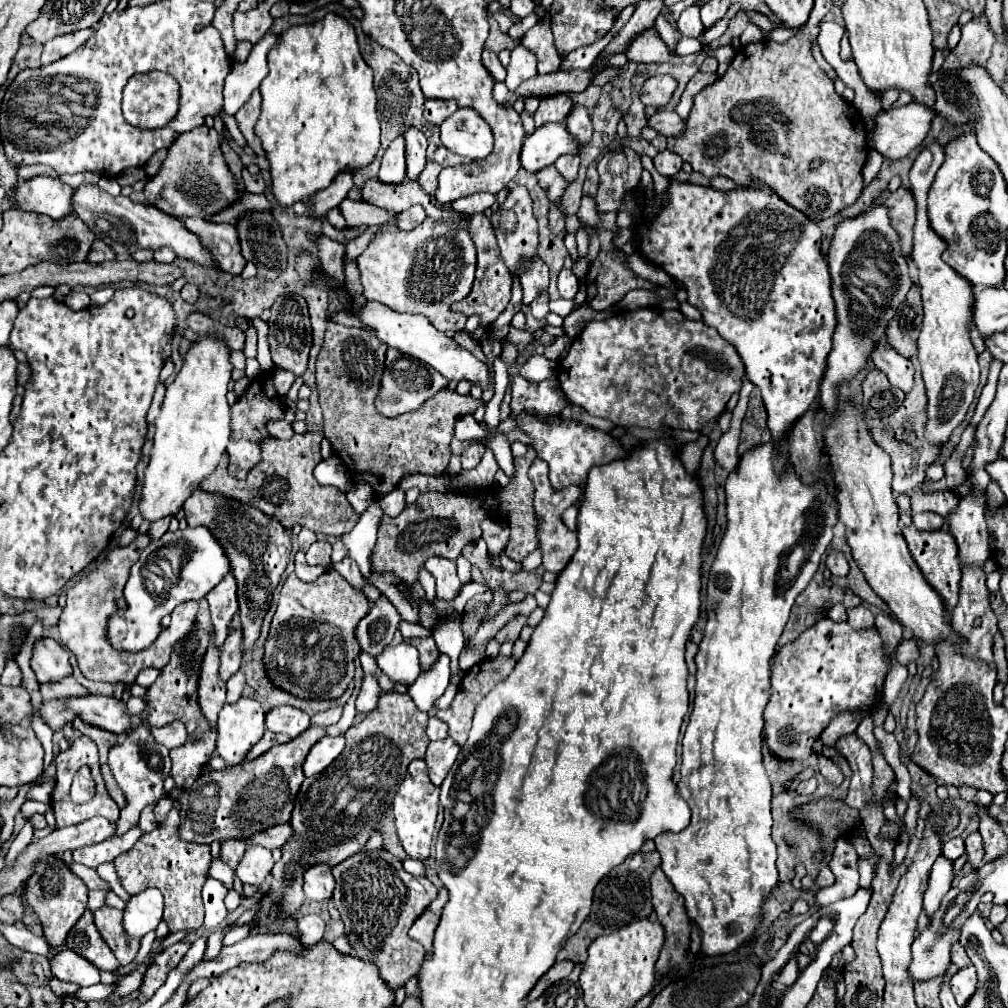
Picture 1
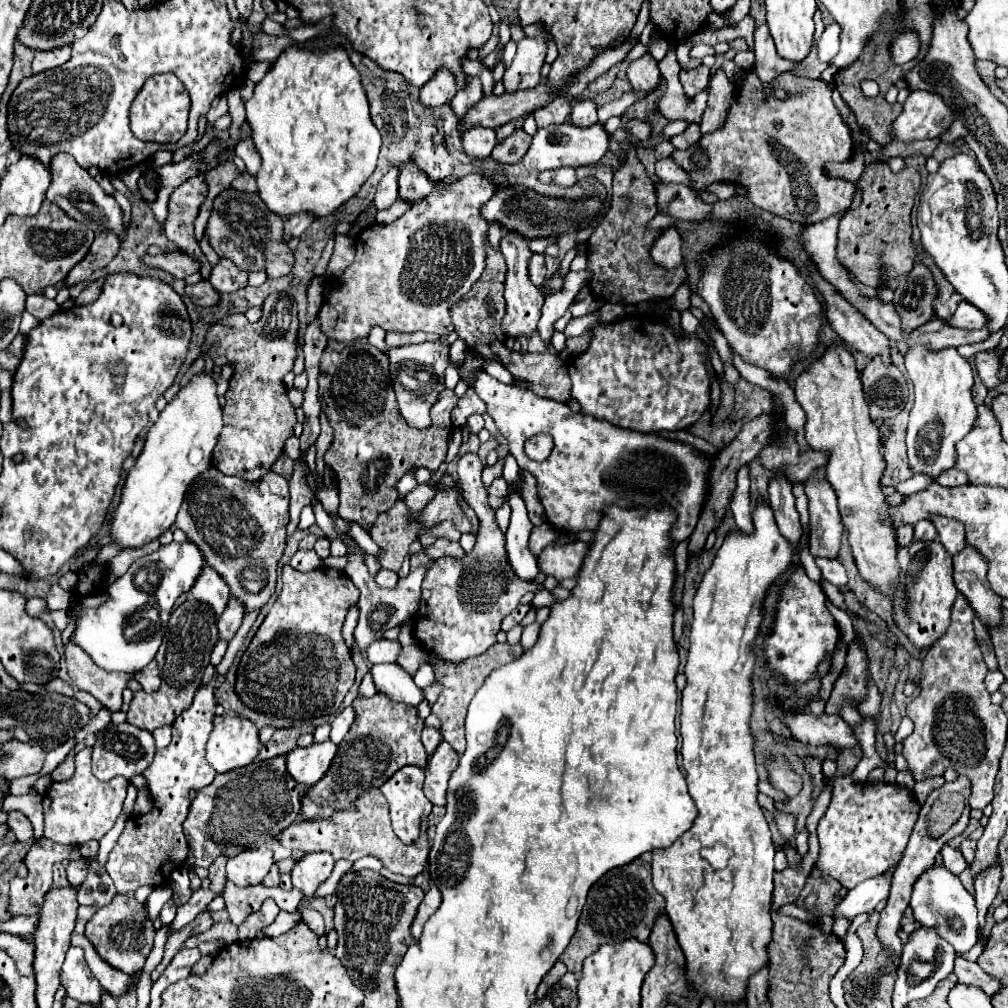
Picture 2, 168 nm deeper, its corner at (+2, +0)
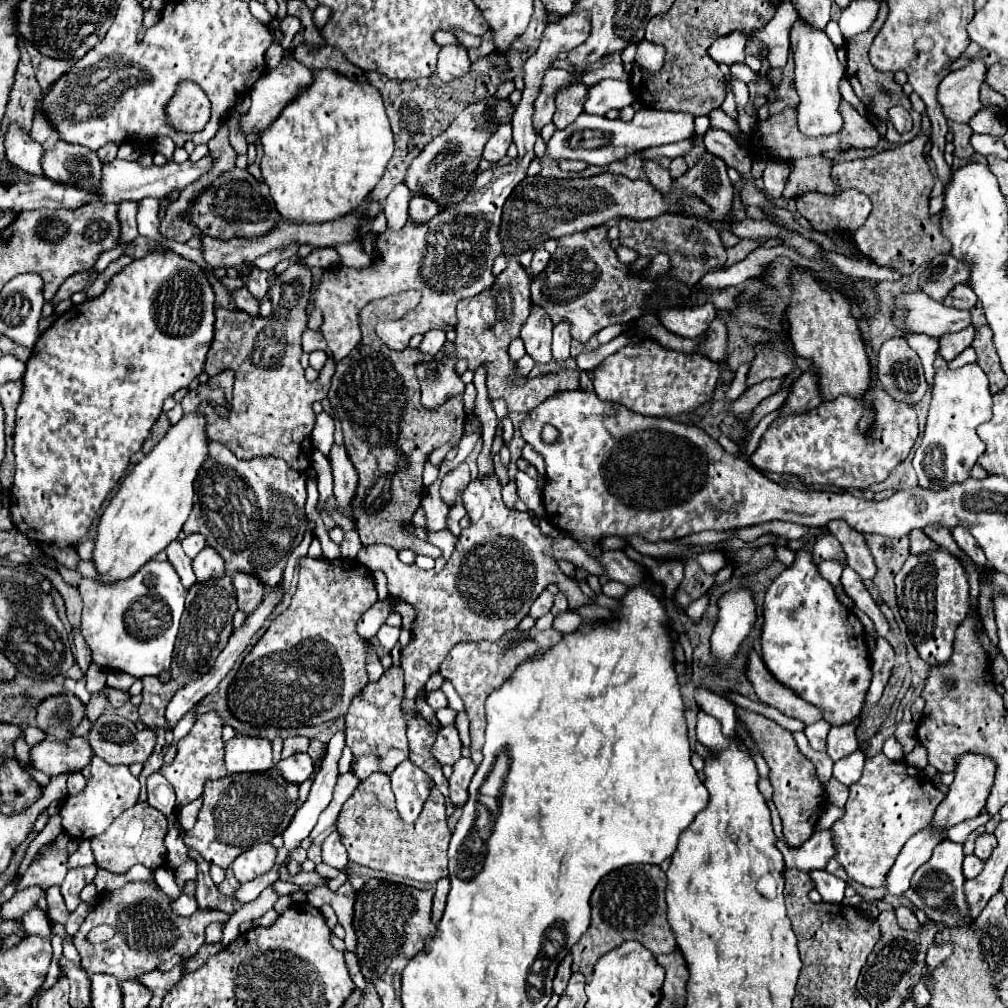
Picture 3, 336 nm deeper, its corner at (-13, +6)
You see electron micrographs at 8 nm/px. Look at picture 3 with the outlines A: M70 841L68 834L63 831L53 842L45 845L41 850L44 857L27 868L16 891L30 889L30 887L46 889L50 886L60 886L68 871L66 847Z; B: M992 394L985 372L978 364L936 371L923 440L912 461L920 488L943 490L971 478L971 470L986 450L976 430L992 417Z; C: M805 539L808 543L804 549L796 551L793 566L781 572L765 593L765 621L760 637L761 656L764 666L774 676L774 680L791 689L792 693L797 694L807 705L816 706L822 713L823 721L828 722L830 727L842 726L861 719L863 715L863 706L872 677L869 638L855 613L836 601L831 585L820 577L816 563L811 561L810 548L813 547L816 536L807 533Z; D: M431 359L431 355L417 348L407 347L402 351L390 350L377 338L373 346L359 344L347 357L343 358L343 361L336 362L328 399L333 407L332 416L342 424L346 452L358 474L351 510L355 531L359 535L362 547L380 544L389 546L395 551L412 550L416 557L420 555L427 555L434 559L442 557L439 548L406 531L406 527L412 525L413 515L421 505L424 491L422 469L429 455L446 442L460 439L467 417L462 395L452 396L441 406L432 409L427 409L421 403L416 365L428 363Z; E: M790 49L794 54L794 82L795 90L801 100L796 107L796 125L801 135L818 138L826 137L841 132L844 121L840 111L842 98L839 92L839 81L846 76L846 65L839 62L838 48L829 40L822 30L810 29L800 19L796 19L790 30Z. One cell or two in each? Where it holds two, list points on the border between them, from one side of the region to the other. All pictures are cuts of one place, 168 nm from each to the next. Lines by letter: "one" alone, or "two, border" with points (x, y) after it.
A: one
B: one
C: one
D: one
E: one

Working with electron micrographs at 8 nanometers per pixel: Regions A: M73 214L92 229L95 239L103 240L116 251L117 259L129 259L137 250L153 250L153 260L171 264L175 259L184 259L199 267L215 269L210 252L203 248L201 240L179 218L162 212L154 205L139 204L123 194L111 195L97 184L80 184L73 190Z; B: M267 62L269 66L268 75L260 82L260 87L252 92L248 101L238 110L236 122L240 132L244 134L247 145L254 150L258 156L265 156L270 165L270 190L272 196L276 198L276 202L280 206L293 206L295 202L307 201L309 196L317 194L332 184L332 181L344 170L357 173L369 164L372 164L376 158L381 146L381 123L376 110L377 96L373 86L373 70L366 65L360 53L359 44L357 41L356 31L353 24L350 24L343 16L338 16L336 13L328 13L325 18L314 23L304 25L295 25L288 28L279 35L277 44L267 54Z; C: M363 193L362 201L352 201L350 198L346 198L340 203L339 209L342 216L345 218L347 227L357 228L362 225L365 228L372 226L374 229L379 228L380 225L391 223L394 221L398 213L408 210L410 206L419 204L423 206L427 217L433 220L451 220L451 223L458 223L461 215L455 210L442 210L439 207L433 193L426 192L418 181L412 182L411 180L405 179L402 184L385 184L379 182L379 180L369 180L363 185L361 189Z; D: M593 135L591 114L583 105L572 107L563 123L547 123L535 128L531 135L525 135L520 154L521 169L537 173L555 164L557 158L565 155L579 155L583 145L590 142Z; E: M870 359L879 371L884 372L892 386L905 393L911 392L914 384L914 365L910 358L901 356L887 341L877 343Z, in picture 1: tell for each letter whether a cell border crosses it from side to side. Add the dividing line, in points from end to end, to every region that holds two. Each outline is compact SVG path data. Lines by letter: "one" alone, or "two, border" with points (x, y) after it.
A: two, border (154, 251), (159, 246), (167, 245), (176, 254), (177, 258)
B: two, border (259, 89), (259, 115), (253, 126), (253, 131), (260, 141), (265, 155)
C: two, border (360, 201), (379, 207), (397, 213)
D: two, border (564, 122), (566, 129), (581, 146)
E: one

